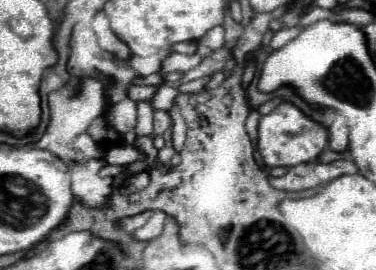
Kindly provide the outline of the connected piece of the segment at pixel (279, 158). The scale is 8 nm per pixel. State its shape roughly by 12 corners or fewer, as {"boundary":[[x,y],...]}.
{"boundary":[[284,101],[258,125],[268,169],[316,161],[328,129]]}

